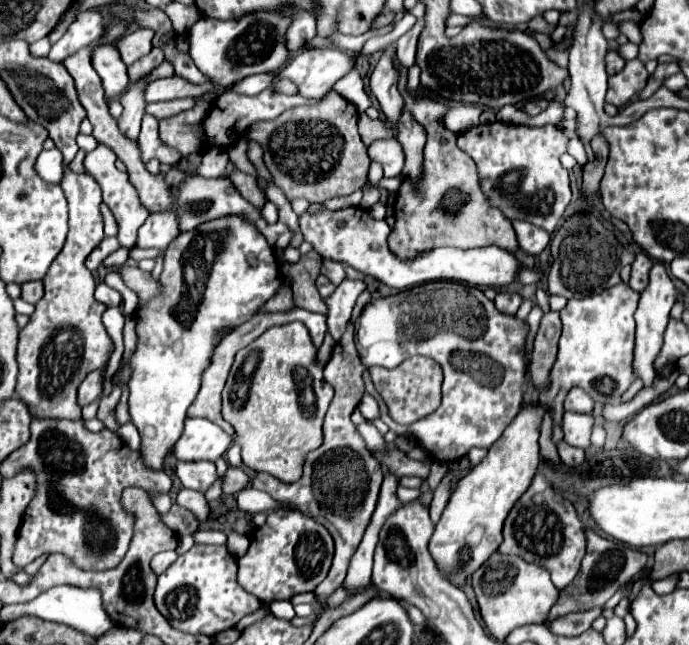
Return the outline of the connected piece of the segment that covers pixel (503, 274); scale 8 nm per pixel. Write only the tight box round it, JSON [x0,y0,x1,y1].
[299,207,521,289]

